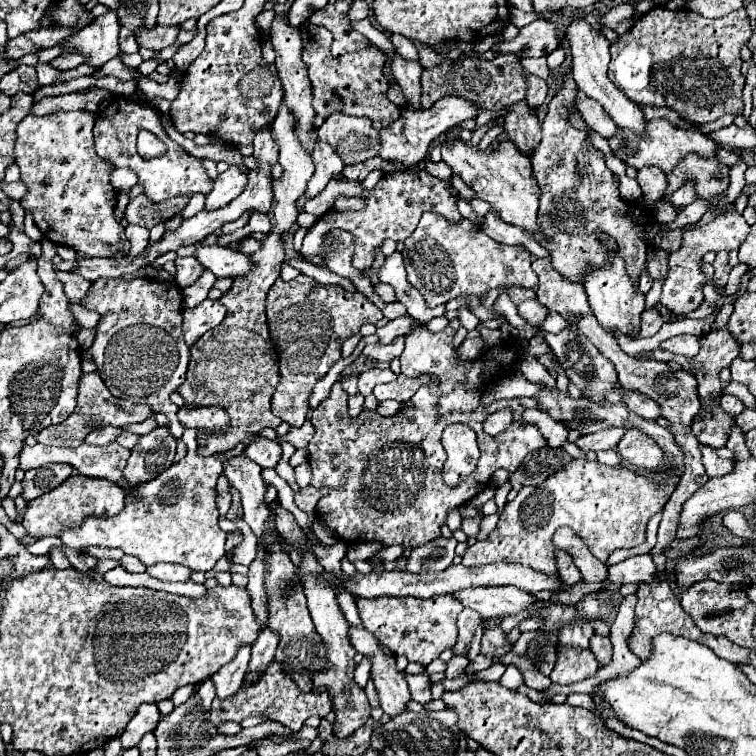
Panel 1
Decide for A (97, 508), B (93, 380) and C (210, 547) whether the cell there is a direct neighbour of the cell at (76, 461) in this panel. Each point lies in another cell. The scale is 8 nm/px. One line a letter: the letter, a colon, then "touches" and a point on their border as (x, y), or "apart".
A: touches (104, 478)
B: touches (60, 446)
C: touches (136, 492)

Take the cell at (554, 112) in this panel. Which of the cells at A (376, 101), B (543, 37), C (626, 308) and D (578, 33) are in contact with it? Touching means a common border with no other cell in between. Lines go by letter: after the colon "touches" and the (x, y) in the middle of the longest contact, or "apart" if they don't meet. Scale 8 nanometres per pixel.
A: apart
B: apart
C: touches (625, 268)
D: touches (575, 80)

